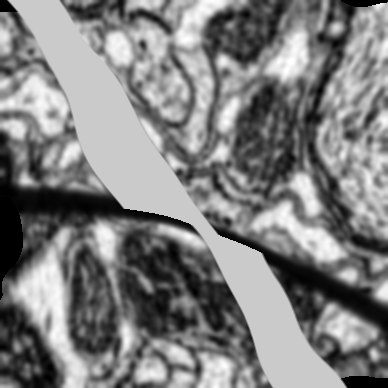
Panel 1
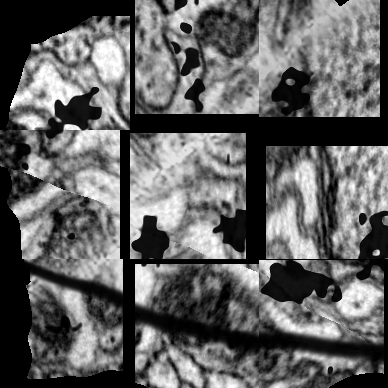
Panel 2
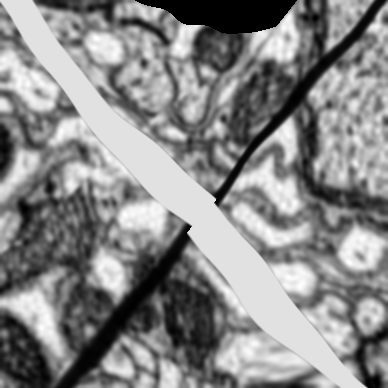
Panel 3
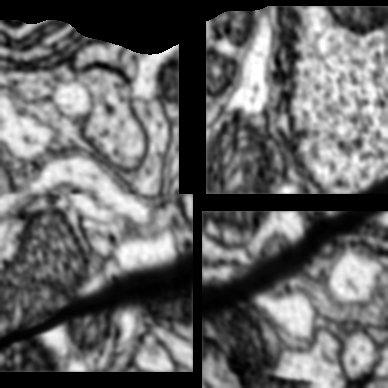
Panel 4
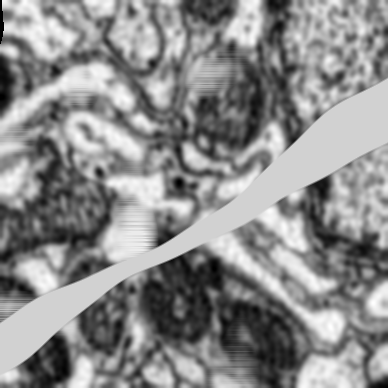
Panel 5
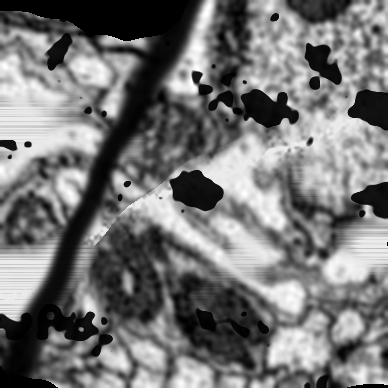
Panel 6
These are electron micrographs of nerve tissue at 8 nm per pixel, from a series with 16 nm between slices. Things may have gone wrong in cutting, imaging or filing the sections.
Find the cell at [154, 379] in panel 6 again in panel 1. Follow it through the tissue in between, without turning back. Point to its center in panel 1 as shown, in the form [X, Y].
[180, 387]

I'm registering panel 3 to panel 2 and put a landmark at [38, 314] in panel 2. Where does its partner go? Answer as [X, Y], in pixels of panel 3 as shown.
[9, 350]

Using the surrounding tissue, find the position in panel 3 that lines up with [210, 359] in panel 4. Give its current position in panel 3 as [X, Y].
[155, 327]

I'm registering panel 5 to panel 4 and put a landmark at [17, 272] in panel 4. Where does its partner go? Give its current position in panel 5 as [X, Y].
[39, 214]

